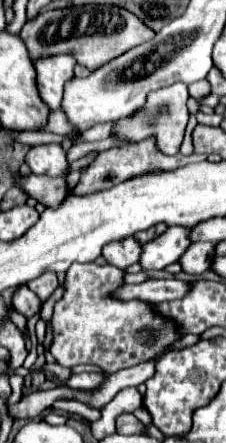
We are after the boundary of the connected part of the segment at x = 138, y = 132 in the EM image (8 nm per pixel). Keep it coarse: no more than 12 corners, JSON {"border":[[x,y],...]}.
{"border":[[188,86],[148,94],[146,104],[112,126],[112,138],[156,140],[180,150],[188,124]]}

